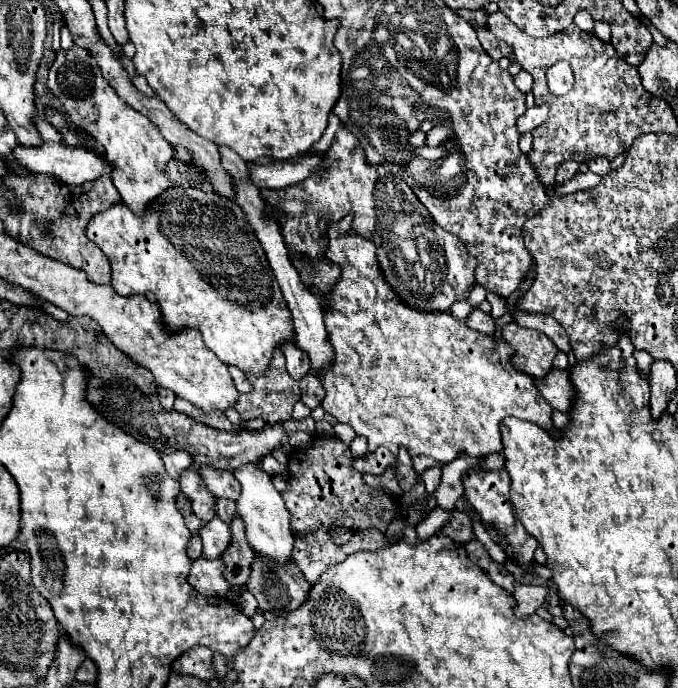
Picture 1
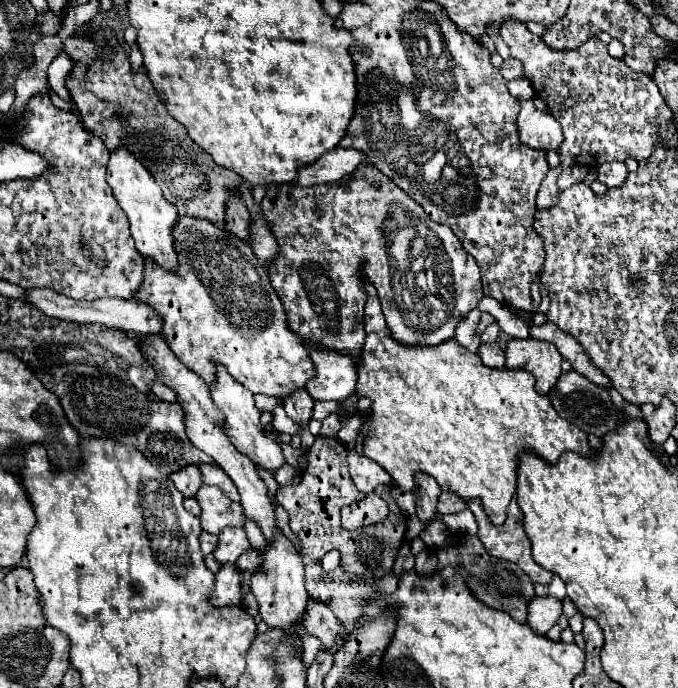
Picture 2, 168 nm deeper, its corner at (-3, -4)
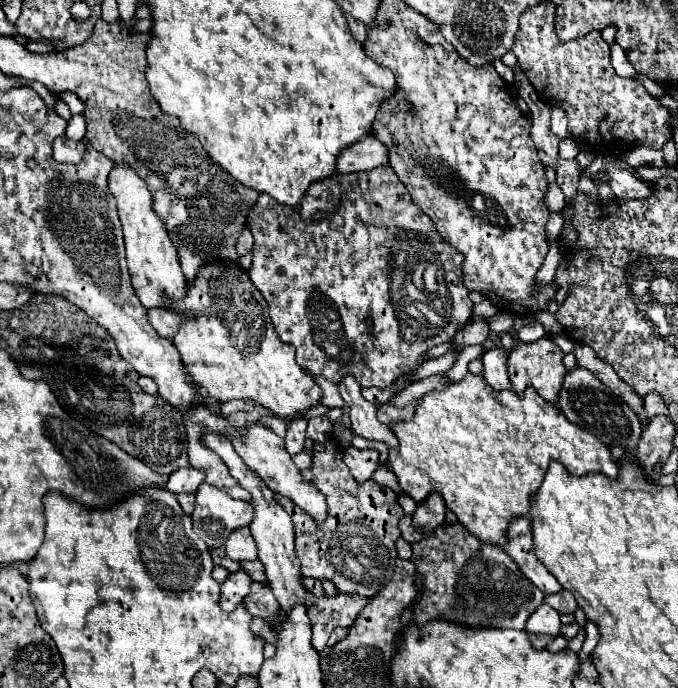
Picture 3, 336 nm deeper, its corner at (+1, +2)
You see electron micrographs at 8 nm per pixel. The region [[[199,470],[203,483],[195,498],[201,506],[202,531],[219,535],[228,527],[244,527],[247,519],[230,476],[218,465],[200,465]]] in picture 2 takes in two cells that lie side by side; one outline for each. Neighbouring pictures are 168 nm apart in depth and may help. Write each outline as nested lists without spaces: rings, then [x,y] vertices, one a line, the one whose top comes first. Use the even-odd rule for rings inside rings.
[[[200,465],[199,470],[204,484],[216,486],[222,493],[227,494],[232,501],[239,501],[240,494],[230,476],[218,465]]]
[[[202,483],[195,498],[201,506],[203,532],[219,535],[228,527],[244,527],[247,519],[239,501],[232,501],[218,487]]]

